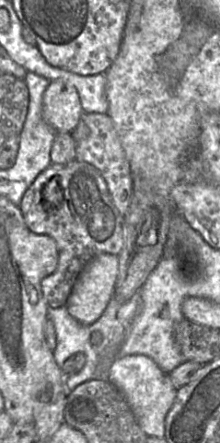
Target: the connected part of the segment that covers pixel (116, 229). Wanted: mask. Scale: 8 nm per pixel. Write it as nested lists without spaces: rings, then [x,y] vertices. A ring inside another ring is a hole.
[[[76,159],[66,164],[51,163],[26,190],[19,208],[30,231],[35,234],[48,235],[56,242],[58,250],[57,267],[53,273],[41,281],[42,292],[49,307],[58,308],[66,305],[80,272],[93,257],[100,253],[118,255],[124,246],[123,216],[114,205],[103,176],[89,163]],[[51,180],[57,181],[63,190],[63,201],[56,207],[45,203],[42,196],[44,186]]]

